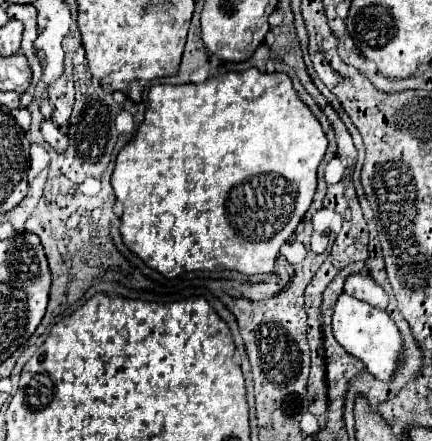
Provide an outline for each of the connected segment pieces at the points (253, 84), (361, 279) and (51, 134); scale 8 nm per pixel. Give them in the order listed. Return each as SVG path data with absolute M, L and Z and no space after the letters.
M250 68L246 72L228 72L222 76L208 78L202 84L158 84L150 88L148 94L148 110L144 114L144 122L140 124L136 136L118 152L116 166L112 172L112 188L116 198L124 204L124 212L120 216L120 236L122 242L134 252L148 268L158 270L164 278L176 278L182 270L238 270L242 274L260 274L272 272L278 250L288 238L294 234L296 226L304 218L308 206L312 204L312 196L316 192L316 170L326 154L328 140L324 130L312 110L298 98L292 88L292 80L284 72L266 74Z
M368 272L350 274L344 282L344 292L354 296L354 298L360 298L360 300L376 306L376 308L386 308L388 306L386 292L382 290L380 284L376 284L372 280L372 276Z
M48 118L48 120L42 122L40 132L42 132L44 140L46 140L56 152L60 152L60 154L66 152L66 148L68 148L68 138L58 130L58 124L56 124L52 118Z

